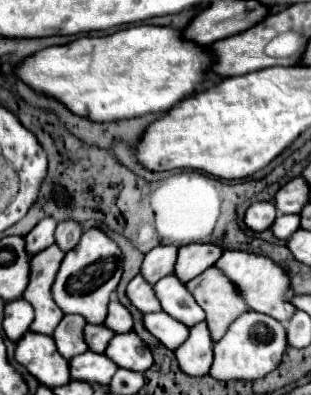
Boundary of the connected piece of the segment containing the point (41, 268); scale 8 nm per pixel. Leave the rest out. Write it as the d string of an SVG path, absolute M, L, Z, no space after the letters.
M56 244L42 250L34 258L30 258L30 282L22 298L30 302L34 308L34 322L30 324L30 330L36 334L50 336L64 316L50 294L50 288L62 258L64 258L64 252Z

